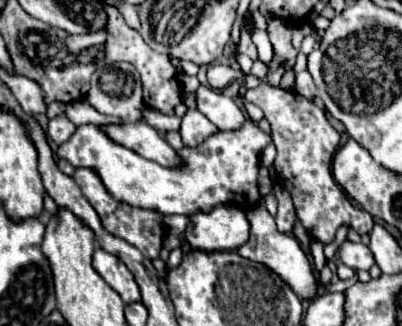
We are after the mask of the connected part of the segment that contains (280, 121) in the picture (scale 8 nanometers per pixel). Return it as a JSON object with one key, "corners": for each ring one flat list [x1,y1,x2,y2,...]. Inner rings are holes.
{"corners":[[260,84,254,90,246,90,244,98,264,112,264,118,272,128,272,142,278,150,274,170,278,182,292,196,300,224,322,244,330,244,338,226,342,224,352,226,358,234,370,232,374,226,372,216,366,210,354,206,332,176,332,160,340,144,340,134,330,126,324,112,312,100,296,94,294,90,272,88,266,84]]}

